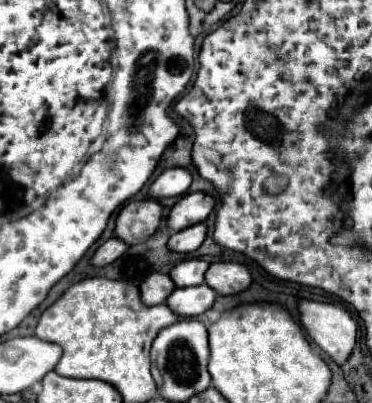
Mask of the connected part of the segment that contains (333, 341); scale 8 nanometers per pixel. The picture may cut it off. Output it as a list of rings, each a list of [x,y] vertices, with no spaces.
[[[304,299],[298,311],[310,339],[338,365],[344,365],[356,345],[356,321],[342,307],[332,303]]]

